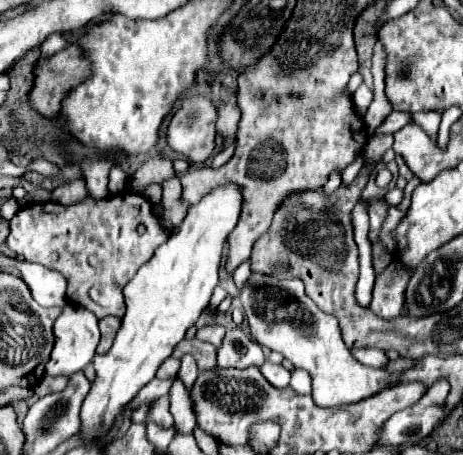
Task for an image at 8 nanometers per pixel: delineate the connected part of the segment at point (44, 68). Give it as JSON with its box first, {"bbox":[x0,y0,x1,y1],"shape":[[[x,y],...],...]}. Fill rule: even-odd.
{"bbox":[27,43,89,117],"shape":[[[77,43],[69,45],[67,49],[55,53],[53,57],[41,57],[37,59],[37,65],[33,69],[33,87],[31,91],[27,93],[27,103],[37,111],[41,113],[43,117],[53,117],[57,115],[59,111],[59,103],[61,99],[65,97],[65,93],[75,87],[77,83],[81,83],[87,75],[89,75],[89,63],[83,59],[81,55],[81,47]]]}

